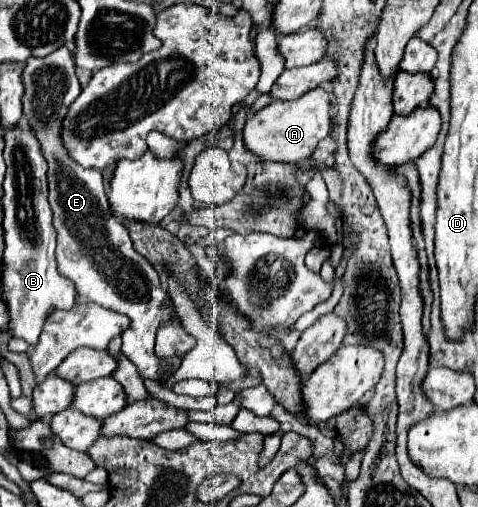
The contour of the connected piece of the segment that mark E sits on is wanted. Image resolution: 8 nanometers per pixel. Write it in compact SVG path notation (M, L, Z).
M67 47L39 59L27 59L23 73L25 95L23 95L23 115L31 123L43 155L49 163L49 203L53 209L53 227L57 231L57 267L59 273L71 279L77 287L77 295L85 297L101 307L123 313L131 319L127 331L123 331L121 353L137 367L139 377L163 383L181 365L179 359L159 359L153 351L155 333L159 323L171 315L167 311L167 291L163 289L161 277L151 267L143 255L139 255L129 239L127 229L115 215L111 215L111 205L107 203L103 191L101 171L79 167L65 151L59 129L67 113L67 107L81 93L81 85L75 75L75 61Z

